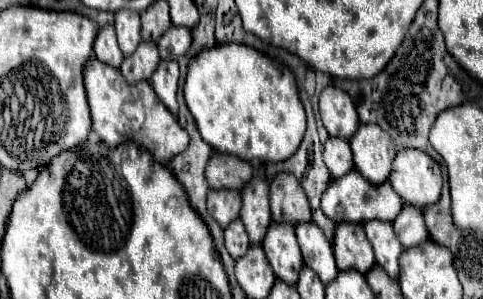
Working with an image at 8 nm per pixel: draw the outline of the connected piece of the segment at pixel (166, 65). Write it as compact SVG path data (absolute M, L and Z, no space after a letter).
M161 61L159 69L151 77L151 85L157 97L167 105L167 109L177 115L177 89L179 89L179 65L177 61Z

